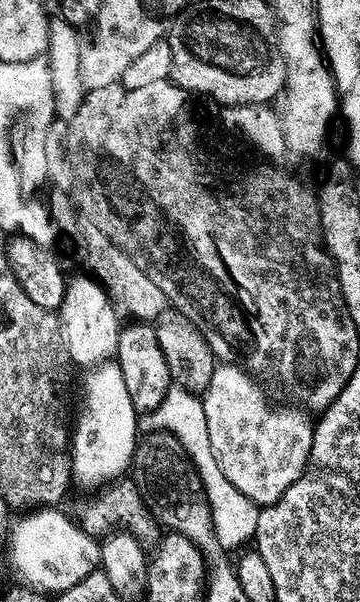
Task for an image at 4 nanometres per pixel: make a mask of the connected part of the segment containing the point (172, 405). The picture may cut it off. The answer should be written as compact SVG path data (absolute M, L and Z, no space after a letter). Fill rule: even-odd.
M172 387L159 410L154 413L153 419L139 421L139 431L142 436L158 433L174 436L184 454L189 455L194 463L192 466L199 483L203 486L207 501L210 503L211 521L214 523L214 531L222 550L231 551L227 549L237 549L245 544L249 545L254 540L262 508L243 495L222 474L209 440L209 425L205 419L205 407L196 394L187 389Z

